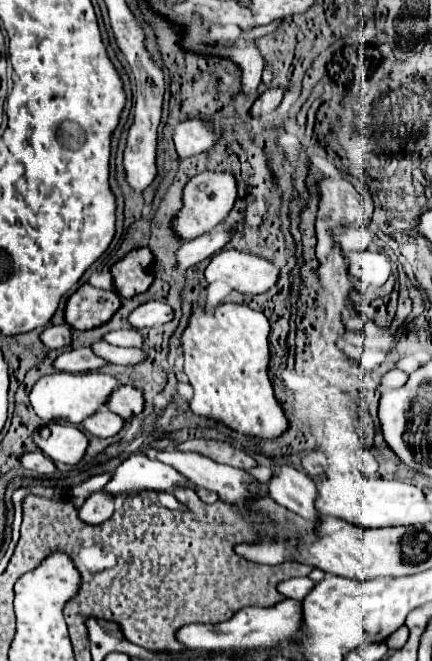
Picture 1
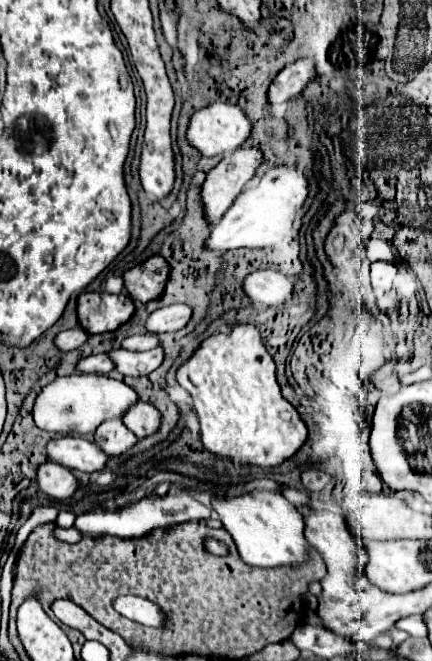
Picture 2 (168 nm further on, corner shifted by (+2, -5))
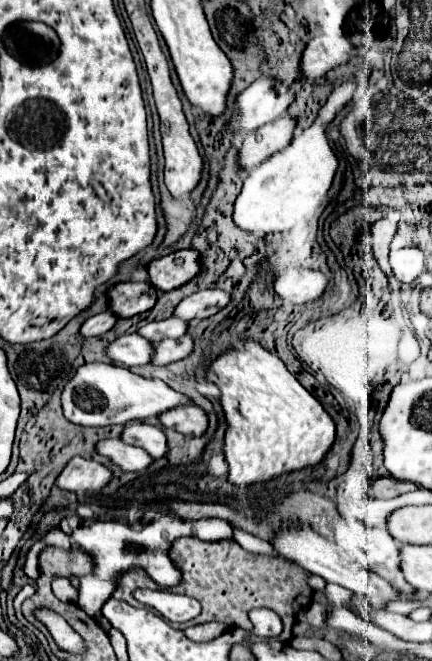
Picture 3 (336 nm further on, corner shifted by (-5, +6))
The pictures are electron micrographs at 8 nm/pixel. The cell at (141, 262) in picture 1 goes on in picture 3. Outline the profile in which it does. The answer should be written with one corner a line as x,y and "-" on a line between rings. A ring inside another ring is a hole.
177,250
169,256
157,258
149,264
149,282
157,290
175,290
189,280
193,280
201,272
199,252
191,250

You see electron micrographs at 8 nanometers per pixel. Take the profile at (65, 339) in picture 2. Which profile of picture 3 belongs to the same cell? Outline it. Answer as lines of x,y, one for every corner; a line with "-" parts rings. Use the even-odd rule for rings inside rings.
107,310
107,312
103,312
103,314
97,314
97,316
89,318
89,320
83,324
81,334
83,334
85,338
101,336
101,334
109,332
109,330
115,326
115,322
117,322
117,316
115,316
111,310

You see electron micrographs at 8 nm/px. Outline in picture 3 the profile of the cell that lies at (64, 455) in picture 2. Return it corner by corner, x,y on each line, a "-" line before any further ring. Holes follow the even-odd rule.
101,440
97,452
111,458
125,472
141,472
155,462
143,448
123,444
123,440

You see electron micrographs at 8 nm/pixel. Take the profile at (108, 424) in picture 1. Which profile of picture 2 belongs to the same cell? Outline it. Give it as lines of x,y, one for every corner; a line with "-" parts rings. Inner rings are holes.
108,419
108,423
102,423
96,429
94,441
106,455
120,455
130,449
138,441
138,437
130,429
126,429
120,419

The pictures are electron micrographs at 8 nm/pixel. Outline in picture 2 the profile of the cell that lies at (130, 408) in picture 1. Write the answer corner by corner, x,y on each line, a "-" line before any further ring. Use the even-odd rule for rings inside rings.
140,401
136,407
130,407
124,413
122,423
136,435
136,437
146,437
150,433
154,433
160,425
160,411
150,405

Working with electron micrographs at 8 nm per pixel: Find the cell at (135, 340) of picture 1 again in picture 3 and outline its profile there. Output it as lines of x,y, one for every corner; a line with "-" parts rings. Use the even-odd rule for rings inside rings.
171,316
167,320
159,320
159,322
151,322
151,324
143,326
139,330
139,334
145,336
147,340
151,340
151,342
159,342
159,340
165,340
165,338
185,336
187,334
187,328
189,328
187,322
177,320
175,316

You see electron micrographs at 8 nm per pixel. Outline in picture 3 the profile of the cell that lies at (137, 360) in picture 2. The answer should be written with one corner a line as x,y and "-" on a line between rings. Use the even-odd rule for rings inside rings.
181,336
177,340
163,340
159,344
155,344
155,358
153,364
155,366
165,366
171,362
179,362
183,358
187,358
193,352
193,338
191,336

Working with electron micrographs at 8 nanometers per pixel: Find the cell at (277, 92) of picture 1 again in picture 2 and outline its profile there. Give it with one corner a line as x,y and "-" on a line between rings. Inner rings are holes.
300,59
292,65
286,65
268,87
268,103
270,105
286,103
292,97
300,95
300,91
308,85
312,75
314,75
312,59

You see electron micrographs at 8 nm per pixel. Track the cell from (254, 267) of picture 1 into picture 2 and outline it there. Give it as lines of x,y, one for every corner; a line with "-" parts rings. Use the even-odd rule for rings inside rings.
258,269
244,277
242,291
254,305
278,307
292,295
292,277
272,269

